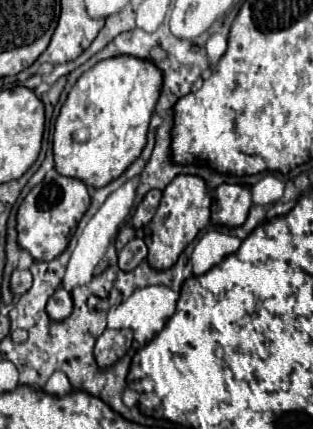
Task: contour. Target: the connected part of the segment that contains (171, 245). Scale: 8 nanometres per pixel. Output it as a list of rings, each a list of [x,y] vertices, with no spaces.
[[[177,176],[165,190],[153,220],[143,230],[143,240],[149,248],[147,262],[153,270],[169,270],[191,240],[209,224],[211,198],[205,192],[205,182],[197,176]]]

